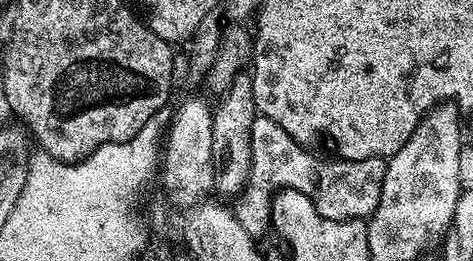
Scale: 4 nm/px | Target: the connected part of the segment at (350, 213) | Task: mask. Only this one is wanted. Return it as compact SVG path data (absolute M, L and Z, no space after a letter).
M257 116L256 145L260 145L260 133L268 133L268 149L256 149L260 153L260 165L264 165L264 181L270 181L274 190L293 189L306 195L314 203L314 207L324 217L335 221L349 219L367 219L378 207L378 199L382 199L382 183L386 179L387 160L383 157L371 157L361 161L318 161L309 150L300 145L274 119Z

